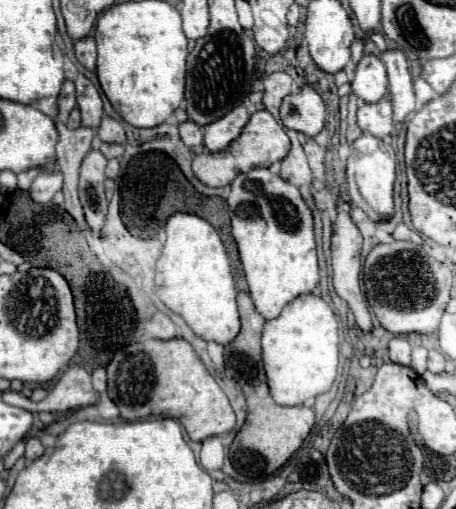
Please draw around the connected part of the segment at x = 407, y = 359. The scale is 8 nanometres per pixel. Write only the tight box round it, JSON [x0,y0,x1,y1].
[389,336,411,364]

